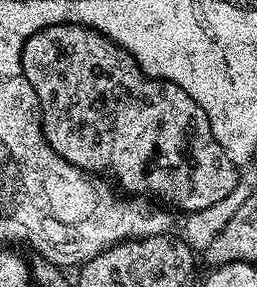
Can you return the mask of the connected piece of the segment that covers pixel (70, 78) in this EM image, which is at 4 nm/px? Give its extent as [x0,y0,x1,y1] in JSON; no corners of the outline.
[21,22,239,212]

